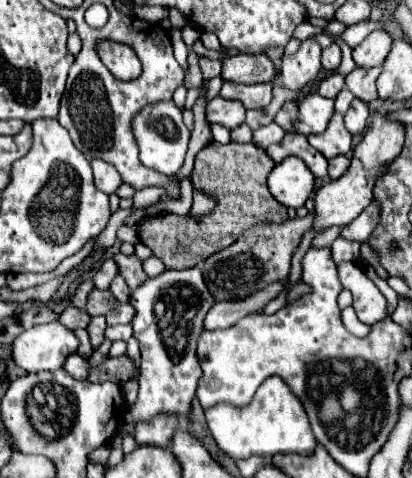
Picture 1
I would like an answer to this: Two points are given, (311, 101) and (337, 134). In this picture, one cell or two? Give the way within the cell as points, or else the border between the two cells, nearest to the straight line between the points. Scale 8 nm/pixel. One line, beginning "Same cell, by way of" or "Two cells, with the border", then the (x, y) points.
Two cells, with the border (307, 137), (310, 134), (321, 134), (324, 132), (335, 111)

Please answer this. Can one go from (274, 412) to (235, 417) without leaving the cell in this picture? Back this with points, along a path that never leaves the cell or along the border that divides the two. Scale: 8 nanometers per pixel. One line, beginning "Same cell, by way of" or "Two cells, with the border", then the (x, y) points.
Same cell, by way of (244, 421)

